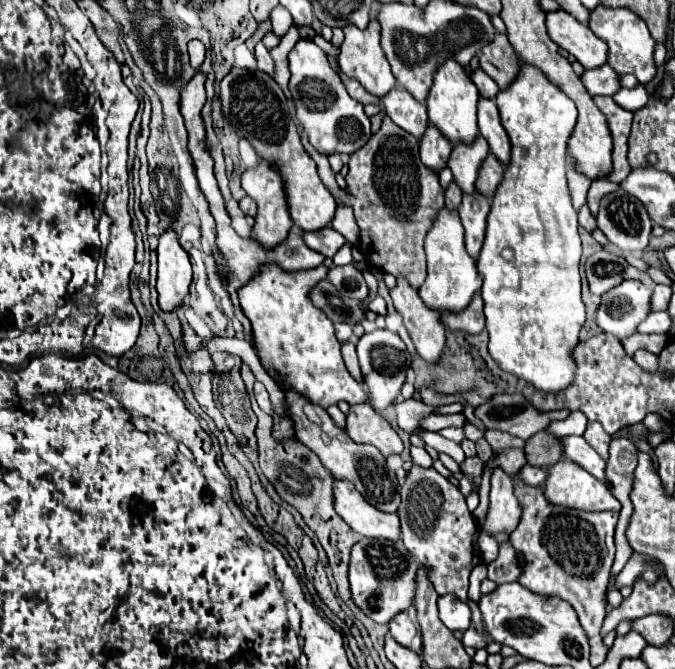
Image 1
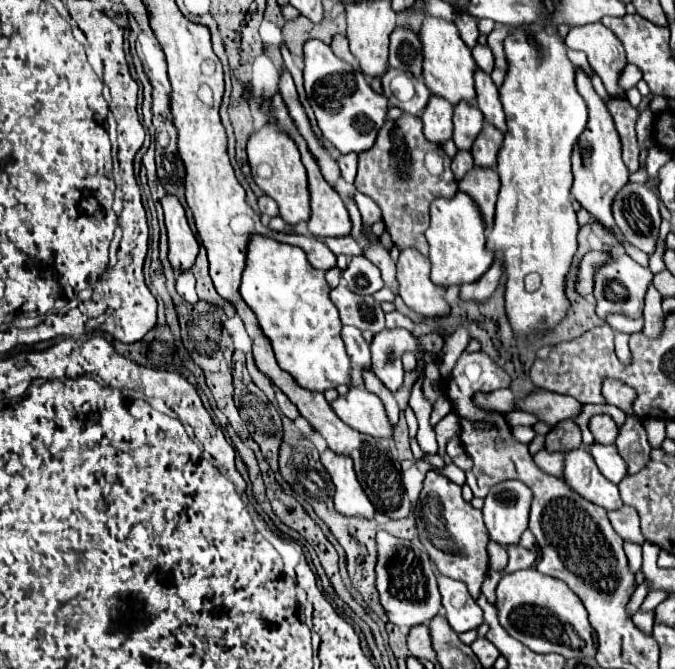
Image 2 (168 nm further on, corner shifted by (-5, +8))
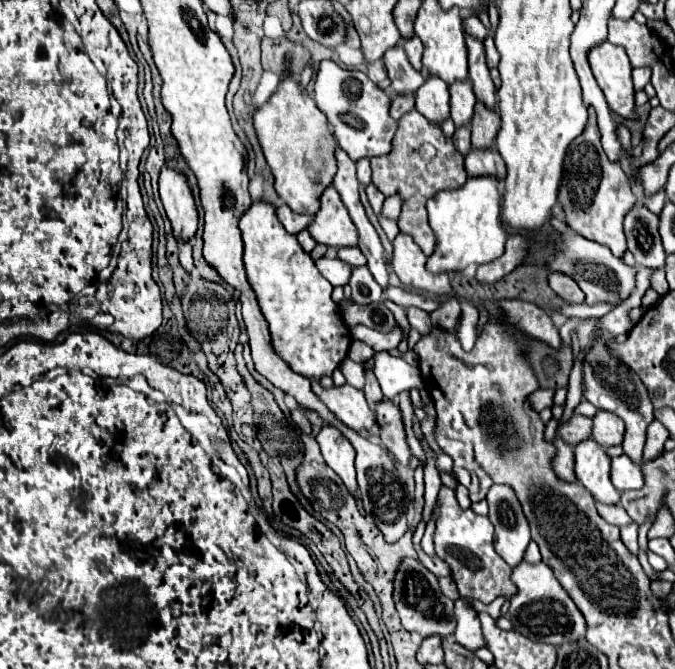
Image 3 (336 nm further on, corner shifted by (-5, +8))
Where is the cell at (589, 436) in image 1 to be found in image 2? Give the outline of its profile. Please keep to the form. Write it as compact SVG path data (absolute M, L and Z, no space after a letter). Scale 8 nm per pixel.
M608 414L592 416L588 422L588 428L594 434L594 440L598 444L614 444L614 440L618 436L618 426Z

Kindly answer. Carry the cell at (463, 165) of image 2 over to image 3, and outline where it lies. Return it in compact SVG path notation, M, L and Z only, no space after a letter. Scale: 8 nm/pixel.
M458 128L458 130L454 132L452 140L454 140L456 150L458 150L462 156L466 156L468 150L472 148L472 146L470 146L470 128Z

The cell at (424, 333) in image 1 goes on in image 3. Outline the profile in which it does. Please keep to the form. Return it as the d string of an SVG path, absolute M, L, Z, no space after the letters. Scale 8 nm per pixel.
M398 234L394 240L392 266L404 286L430 296L446 296L452 292L448 274L430 274L426 270L426 254L406 234Z

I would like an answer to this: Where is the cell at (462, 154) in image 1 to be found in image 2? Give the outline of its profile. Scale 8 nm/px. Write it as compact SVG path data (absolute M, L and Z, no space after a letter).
M460 102L454 106L454 136L452 138L458 150L470 150L482 126L484 126L484 116L474 104Z

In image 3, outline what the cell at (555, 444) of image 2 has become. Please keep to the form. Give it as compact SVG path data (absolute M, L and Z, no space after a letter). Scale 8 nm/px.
M572 416L568 422L558 424L558 436L570 446L580 444L582 440L588 440L590 434L592 434L592 418L586 418L586 416Z

